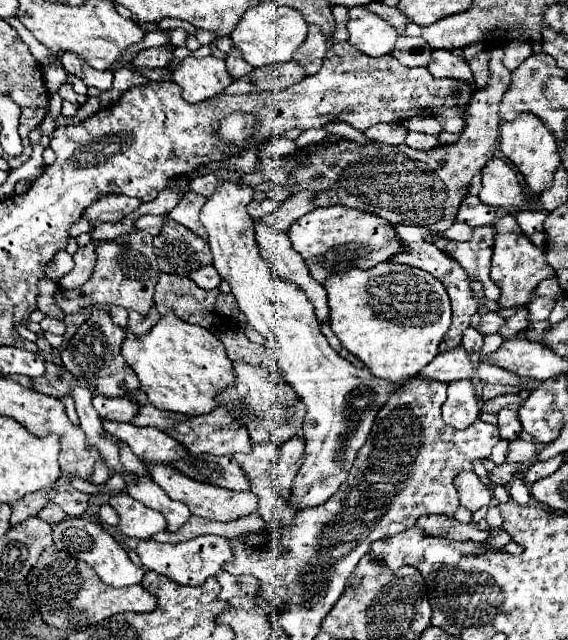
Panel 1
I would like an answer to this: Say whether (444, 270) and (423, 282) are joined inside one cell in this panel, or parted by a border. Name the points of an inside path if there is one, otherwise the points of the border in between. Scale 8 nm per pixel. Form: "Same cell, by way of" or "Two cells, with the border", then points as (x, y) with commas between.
Two cells, with the border (387, 262), (417, 267), (437, 277), (438, 281), (444, 284), (451, 301), (453, 315), (452, 324), (448, 331)

